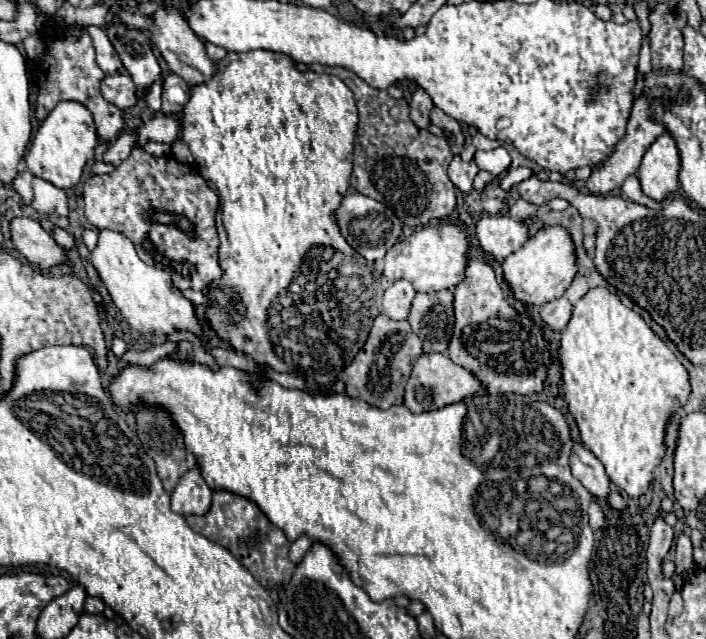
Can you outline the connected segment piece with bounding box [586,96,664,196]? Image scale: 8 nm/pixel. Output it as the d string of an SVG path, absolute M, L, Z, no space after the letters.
M640 96L634 106L632 106L632 114L630 114L630 120L628 120L628 126L626 126L626 134L620 138L620 142L614 146L612 154L600 164L600 166L592 166L592 174L590 178L586 180L586 188L592 196L608 196L616 190L620 190L622 182L626 180L626 176L634 174L642 162L642 156L646 152L646 148L660 136L664 134L664 128L662 124L654 122L652 116L650 116L650 106L648 102L644 100L644 96Z

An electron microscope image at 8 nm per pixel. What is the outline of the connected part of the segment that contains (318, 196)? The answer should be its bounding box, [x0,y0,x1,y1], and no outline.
[182,50,384,386]

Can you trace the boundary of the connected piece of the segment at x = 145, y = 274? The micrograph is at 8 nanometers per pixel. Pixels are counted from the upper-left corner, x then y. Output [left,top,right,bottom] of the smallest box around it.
[90,230,202,336]

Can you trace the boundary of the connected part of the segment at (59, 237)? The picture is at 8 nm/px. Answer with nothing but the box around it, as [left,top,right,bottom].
[54,228,76,250]

